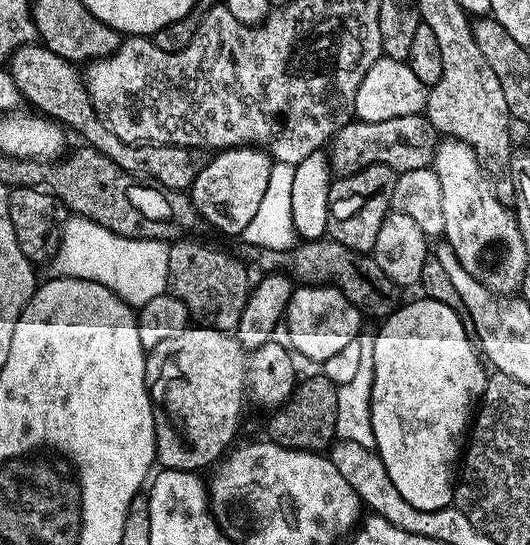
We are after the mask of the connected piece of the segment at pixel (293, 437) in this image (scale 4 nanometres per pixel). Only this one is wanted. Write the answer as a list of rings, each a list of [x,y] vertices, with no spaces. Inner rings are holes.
[[[317,376],[297,381],[288,401],[283,406],[271,411],[272,419],[268,422],[267,441],[291,450],[310,450],[324,452],[333,445],[336,438],[338,420],[338,392],[329,378]]]

